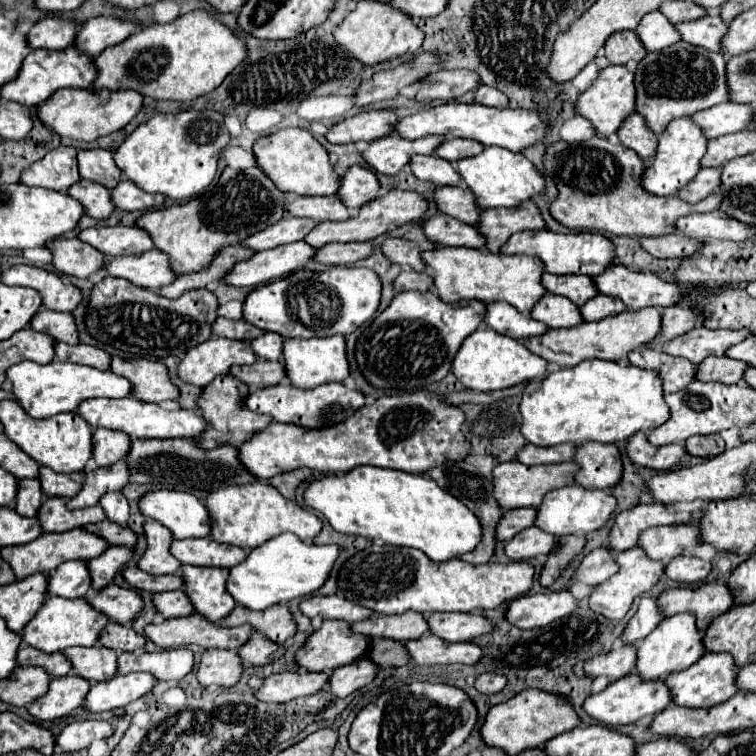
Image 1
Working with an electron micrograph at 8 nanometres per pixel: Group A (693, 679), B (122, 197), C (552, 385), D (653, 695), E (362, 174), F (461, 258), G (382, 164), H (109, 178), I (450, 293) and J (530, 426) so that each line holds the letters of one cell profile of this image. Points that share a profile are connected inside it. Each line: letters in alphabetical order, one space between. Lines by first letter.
A
B
C J
D
E
F I
G
H

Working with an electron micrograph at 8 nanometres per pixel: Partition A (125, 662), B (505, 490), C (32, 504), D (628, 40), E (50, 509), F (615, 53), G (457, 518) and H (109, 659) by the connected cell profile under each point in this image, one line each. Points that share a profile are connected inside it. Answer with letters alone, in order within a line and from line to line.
A
B
C
D F
E
G
H

